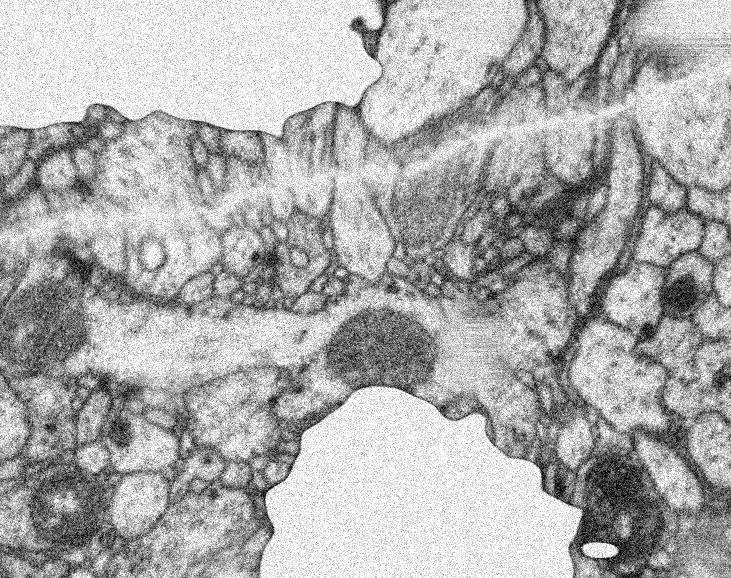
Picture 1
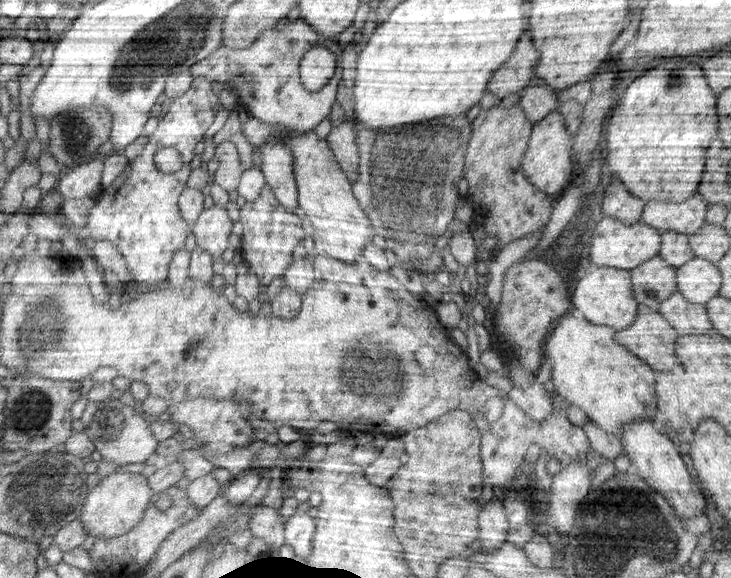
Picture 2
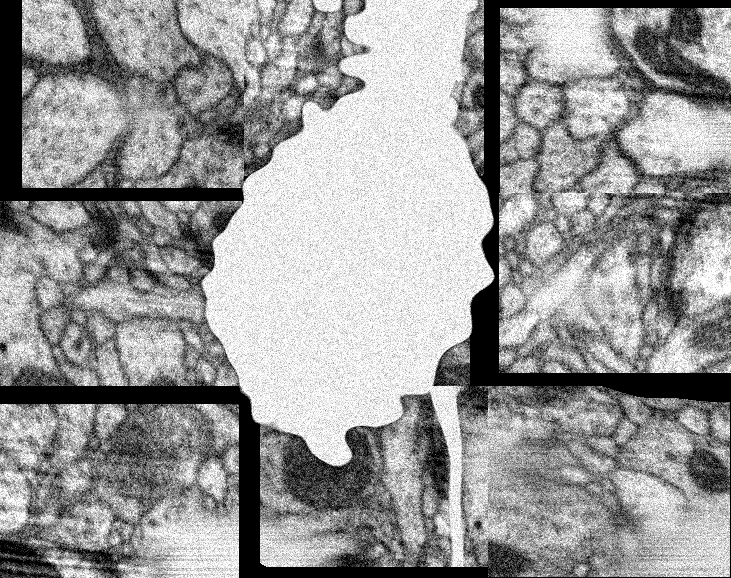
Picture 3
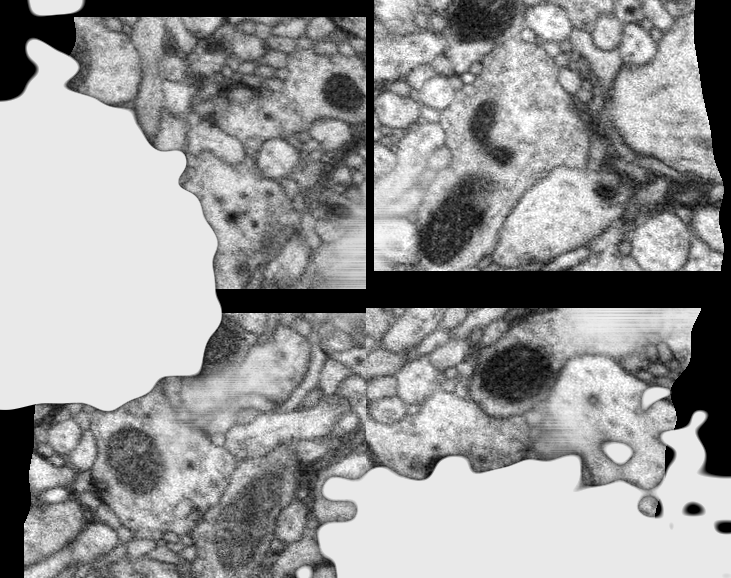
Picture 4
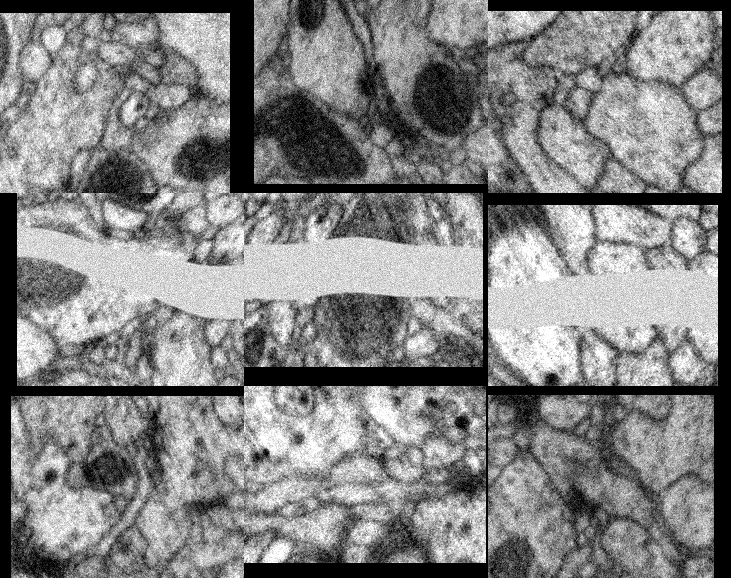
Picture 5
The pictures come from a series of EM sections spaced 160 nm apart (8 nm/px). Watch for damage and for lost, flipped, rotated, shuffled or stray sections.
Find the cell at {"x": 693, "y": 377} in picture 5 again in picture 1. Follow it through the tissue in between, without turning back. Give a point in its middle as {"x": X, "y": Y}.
{"x": 719, "y": 323}

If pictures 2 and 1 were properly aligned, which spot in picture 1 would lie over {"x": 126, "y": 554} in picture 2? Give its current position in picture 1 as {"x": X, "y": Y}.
{"x": 153, "y": 561}

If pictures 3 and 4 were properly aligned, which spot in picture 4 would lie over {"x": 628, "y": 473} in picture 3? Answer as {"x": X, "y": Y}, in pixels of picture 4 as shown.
{"x": 570, "y": 31}

